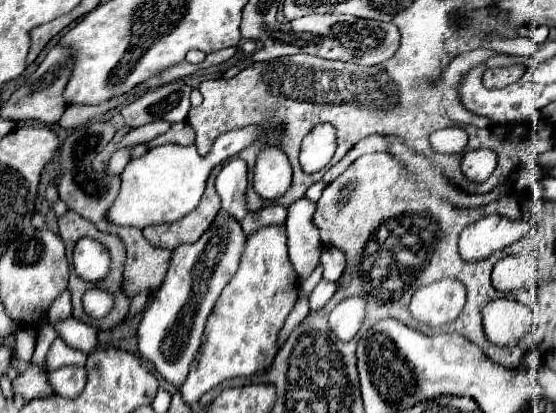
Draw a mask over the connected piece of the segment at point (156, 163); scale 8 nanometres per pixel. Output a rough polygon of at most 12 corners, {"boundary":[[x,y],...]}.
{"boundary":[[258,128],[208,156],[166,144],[132,159],[108,212],[117,225],[172,224],[198,206],[210,170]]}

